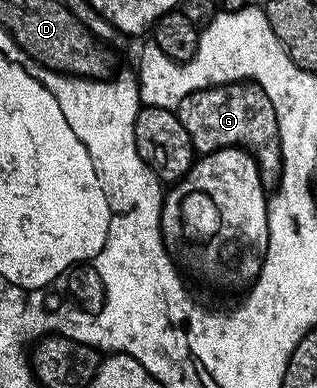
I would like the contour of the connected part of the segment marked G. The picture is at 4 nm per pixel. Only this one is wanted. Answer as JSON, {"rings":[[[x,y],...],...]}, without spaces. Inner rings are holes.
{"rings":[[[249,82],[235,84],[221,84],[218,87],[201,89],[188,94],[177,108],[177,114],[184,130],[188,130],[188,138],[192,138],[194,151],[198,154],[215,152],[221,148],[244,148],[254,157],[258,164],[258,175],[262,178],[263,185],[271,186],[277,180],[283,179],[282,175],[282,139],[278,133],[276,112],[272,108],[268,95],[257,85]]]}

